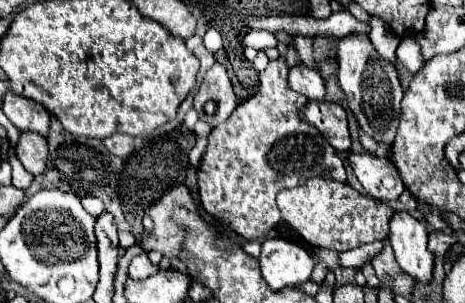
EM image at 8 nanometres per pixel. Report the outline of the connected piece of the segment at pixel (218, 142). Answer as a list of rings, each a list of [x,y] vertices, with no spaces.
[[[280,42],[278,52],[280,58],[270,60],[266,70],[260,72],[258,92],[248,100],[240,102],[238,108],[232,112],[232,116],[212,130],[212,134],[208,136],[206,154],[198,168],[198,192],[204,210],[212,214],[216,220],[226,222],[232,230],[236,230],[236,234],[248,240],[264,238],[282,220],[280,208],[276,204],[276,194],[282,188],[296,188],[314,176],[346,184],[346,168],[344,162],[338,158],[338,152],[318,132],[318,128],[300,118],[300,110],[308,104],[308,98],[294,92],[288,86],[288,72],[290,72],[290,66],[286,64],[288,46]]]

